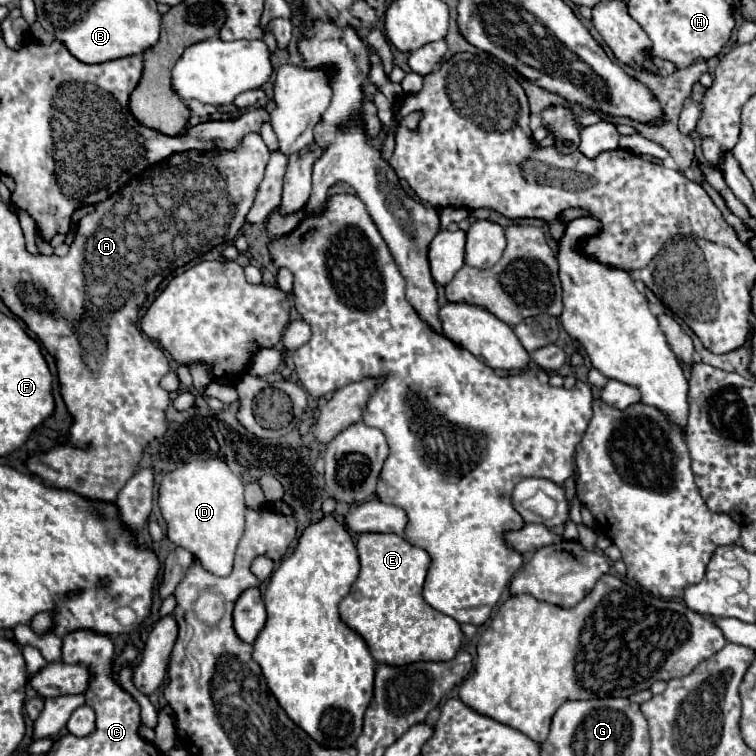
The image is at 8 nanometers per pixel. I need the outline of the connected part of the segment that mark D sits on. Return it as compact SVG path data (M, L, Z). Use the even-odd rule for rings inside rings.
M200 459L166 473L160 491L158 507L168 525L168 539L178 547L200 557L202 565L216 573L228 575L236 545L244 533L244 485L228 465L220 459Z

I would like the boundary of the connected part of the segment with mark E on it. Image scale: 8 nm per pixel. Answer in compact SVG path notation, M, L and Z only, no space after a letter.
M362 533L356 547L360 555L360 575L340 603L340 619L366 641L376 663L402 667L416 661L450 661L462 645L462 631L460 623L432 609L422 599L422 585L430 565L428 553L394 533Z

